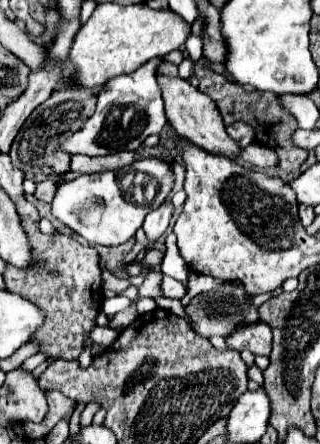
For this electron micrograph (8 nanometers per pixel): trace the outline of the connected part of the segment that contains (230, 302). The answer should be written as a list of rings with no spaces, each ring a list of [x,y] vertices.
[[[226,282],[224,286],[220,286],[218,290],[210,290],[206,294],[198,294],[194,296],[186,306],[184,306],[186,316],[190,318],[190,326],[192,330],[210,340],[212,336],[230,336],[230,332],[234,332],[234,328],[244,328],[250,324],[260,322],[258,316],[258,308],[252,304],[252,298],[246,294],[244,286],[236,286],[232,282]]]

